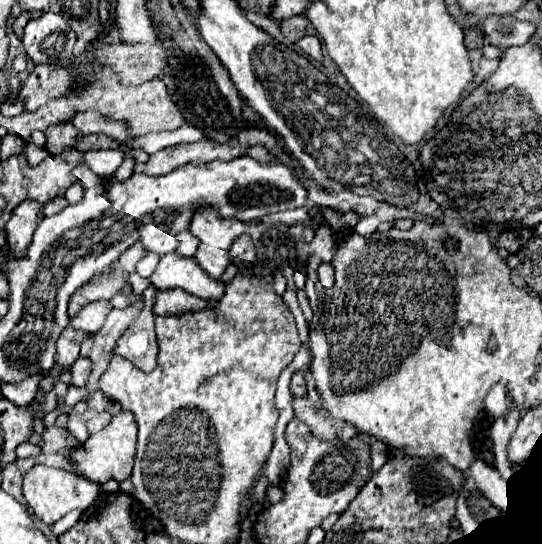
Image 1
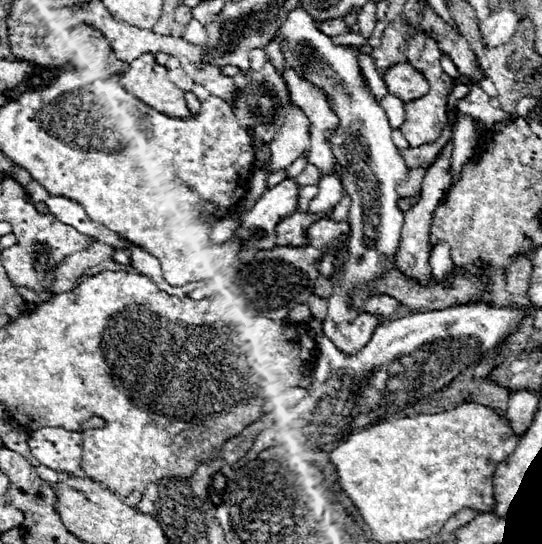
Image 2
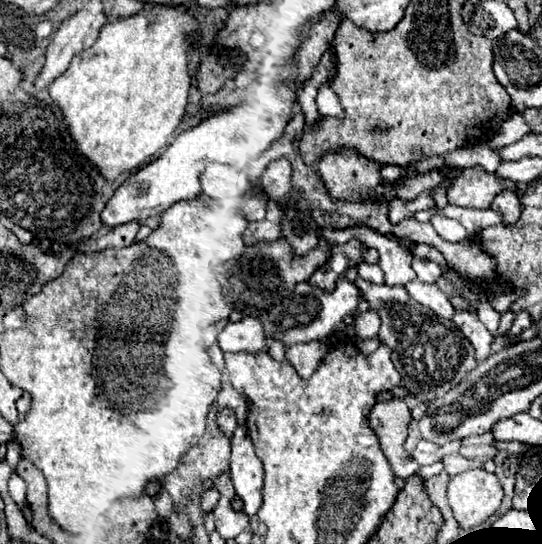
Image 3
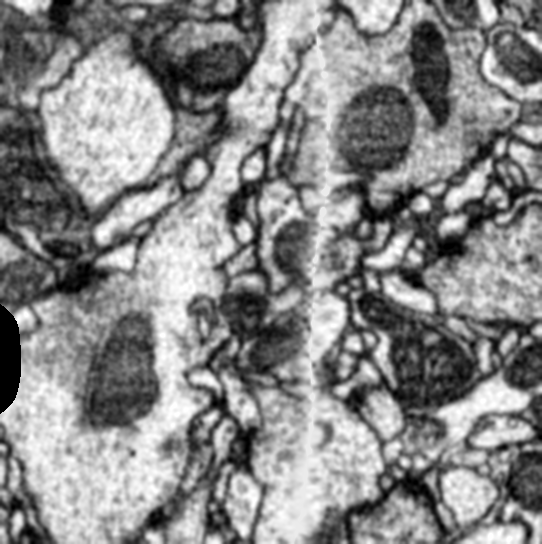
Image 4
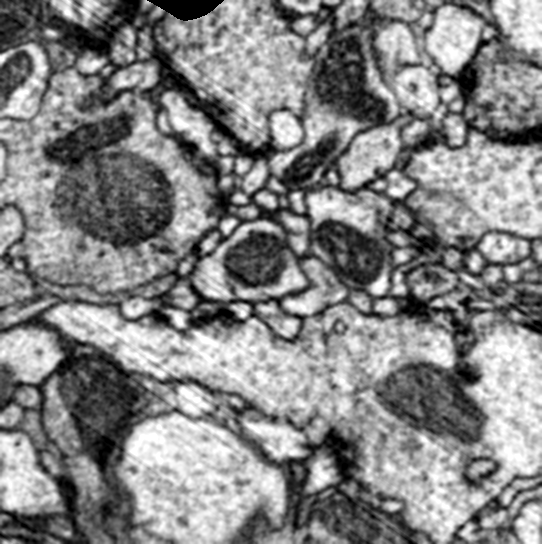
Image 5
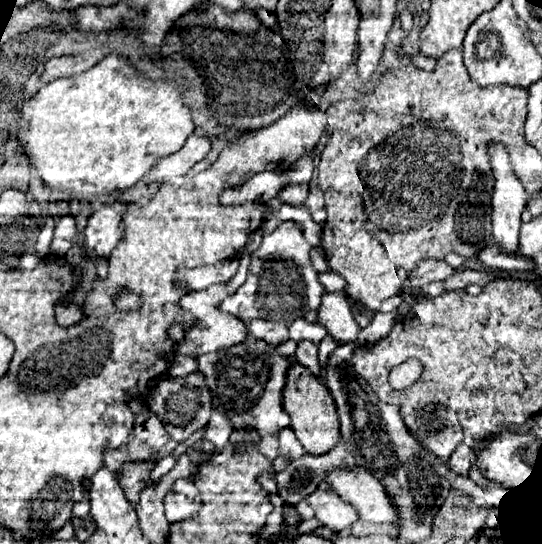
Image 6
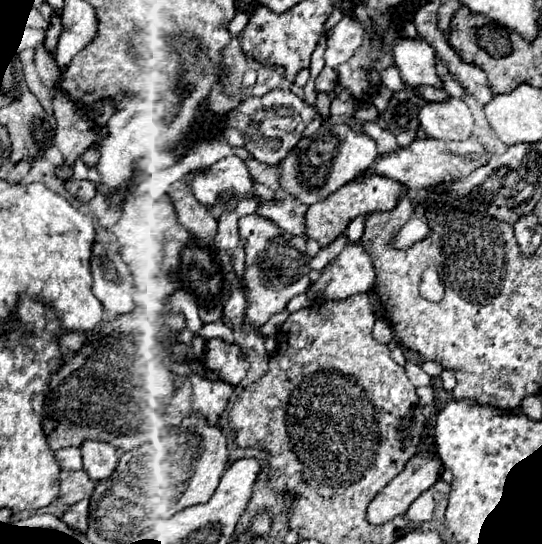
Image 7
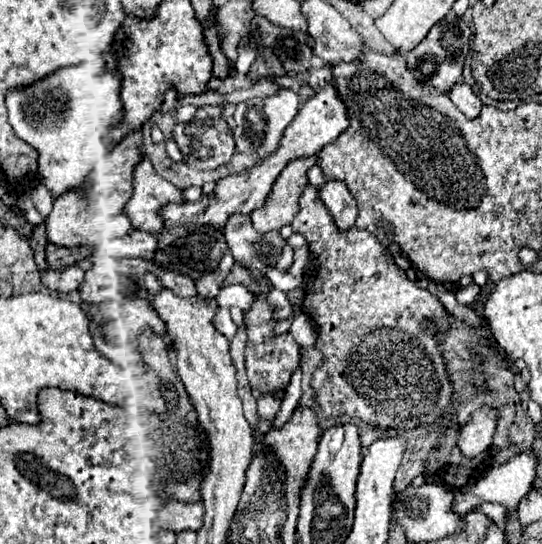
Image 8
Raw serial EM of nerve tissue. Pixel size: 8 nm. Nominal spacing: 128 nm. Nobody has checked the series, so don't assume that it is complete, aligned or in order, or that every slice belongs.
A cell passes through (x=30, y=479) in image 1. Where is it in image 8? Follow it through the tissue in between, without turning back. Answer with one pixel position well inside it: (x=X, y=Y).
(x=421, y=3)

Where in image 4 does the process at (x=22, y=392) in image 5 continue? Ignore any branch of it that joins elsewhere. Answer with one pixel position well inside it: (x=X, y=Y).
(x=229, y=5)

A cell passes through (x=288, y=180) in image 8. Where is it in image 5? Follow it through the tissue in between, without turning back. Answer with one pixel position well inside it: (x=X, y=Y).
(x=373, y=151)

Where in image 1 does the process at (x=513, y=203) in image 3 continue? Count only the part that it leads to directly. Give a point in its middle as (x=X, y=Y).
(x=24, y=220)

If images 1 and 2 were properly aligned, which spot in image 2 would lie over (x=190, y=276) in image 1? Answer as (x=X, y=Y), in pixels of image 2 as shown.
(x=288, y=211)

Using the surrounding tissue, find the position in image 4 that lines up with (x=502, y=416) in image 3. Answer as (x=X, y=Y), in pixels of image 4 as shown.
(x=499, y=415)

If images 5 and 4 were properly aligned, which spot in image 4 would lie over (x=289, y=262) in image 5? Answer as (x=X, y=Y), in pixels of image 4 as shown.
(x=277, y=299)

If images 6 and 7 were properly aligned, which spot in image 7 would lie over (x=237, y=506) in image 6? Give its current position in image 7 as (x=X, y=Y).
(x=378, y=79)

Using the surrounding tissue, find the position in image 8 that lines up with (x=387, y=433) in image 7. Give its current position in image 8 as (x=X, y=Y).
(x=446, y=359)

